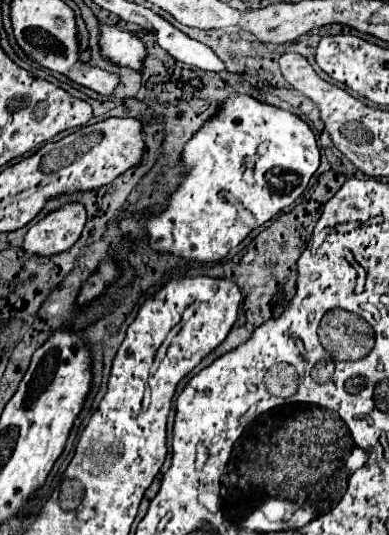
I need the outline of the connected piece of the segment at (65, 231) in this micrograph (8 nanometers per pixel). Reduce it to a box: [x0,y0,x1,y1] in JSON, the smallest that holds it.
[22,203,86,257]

